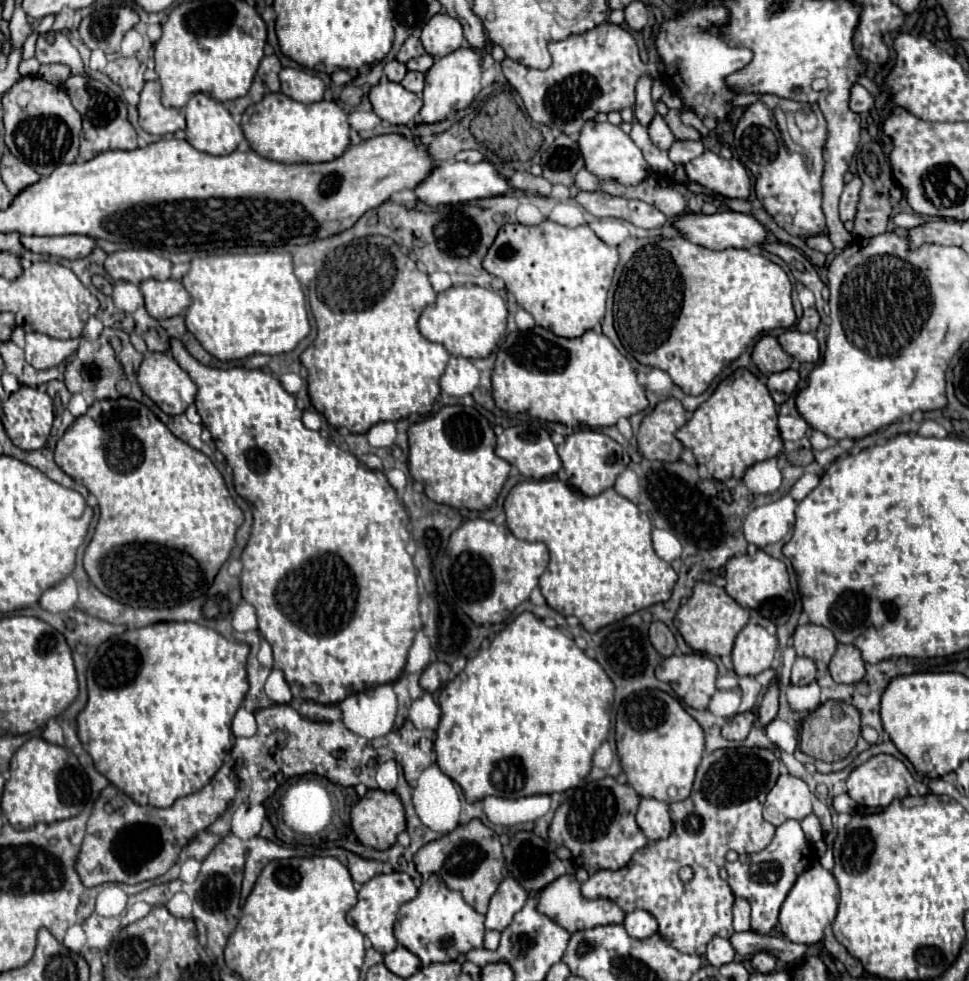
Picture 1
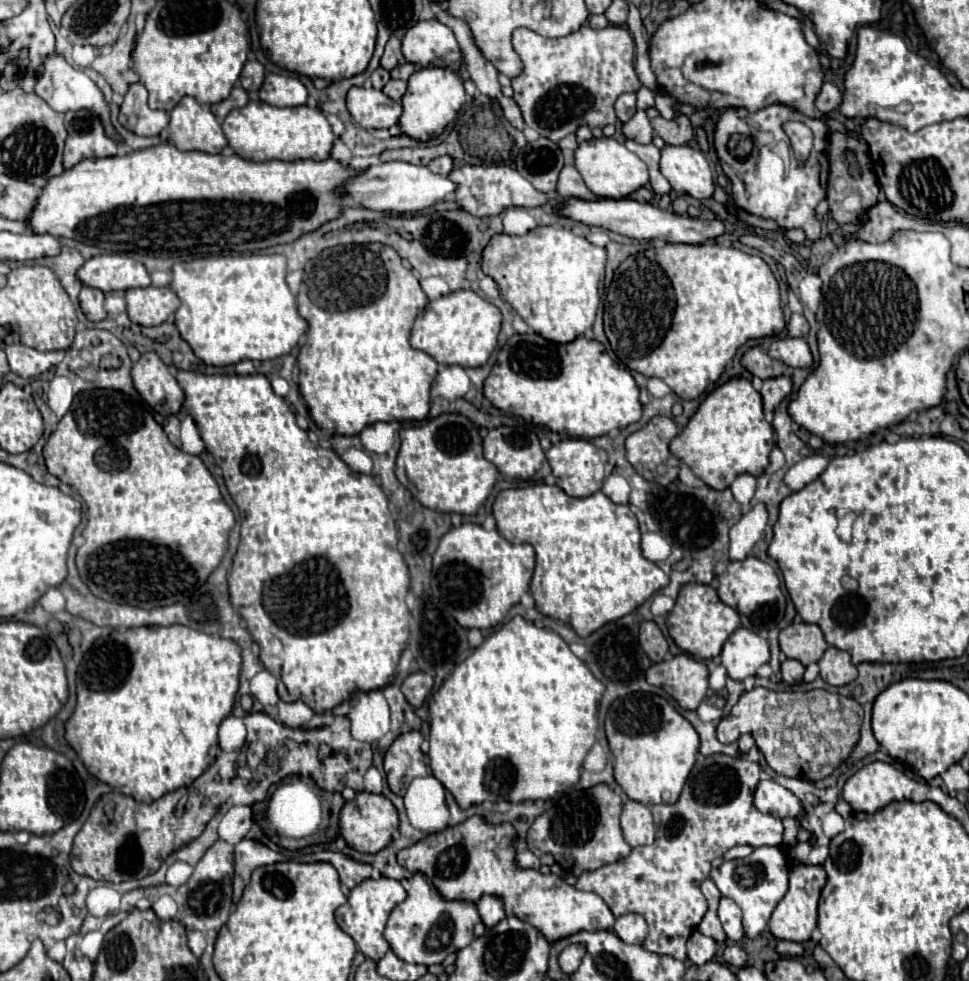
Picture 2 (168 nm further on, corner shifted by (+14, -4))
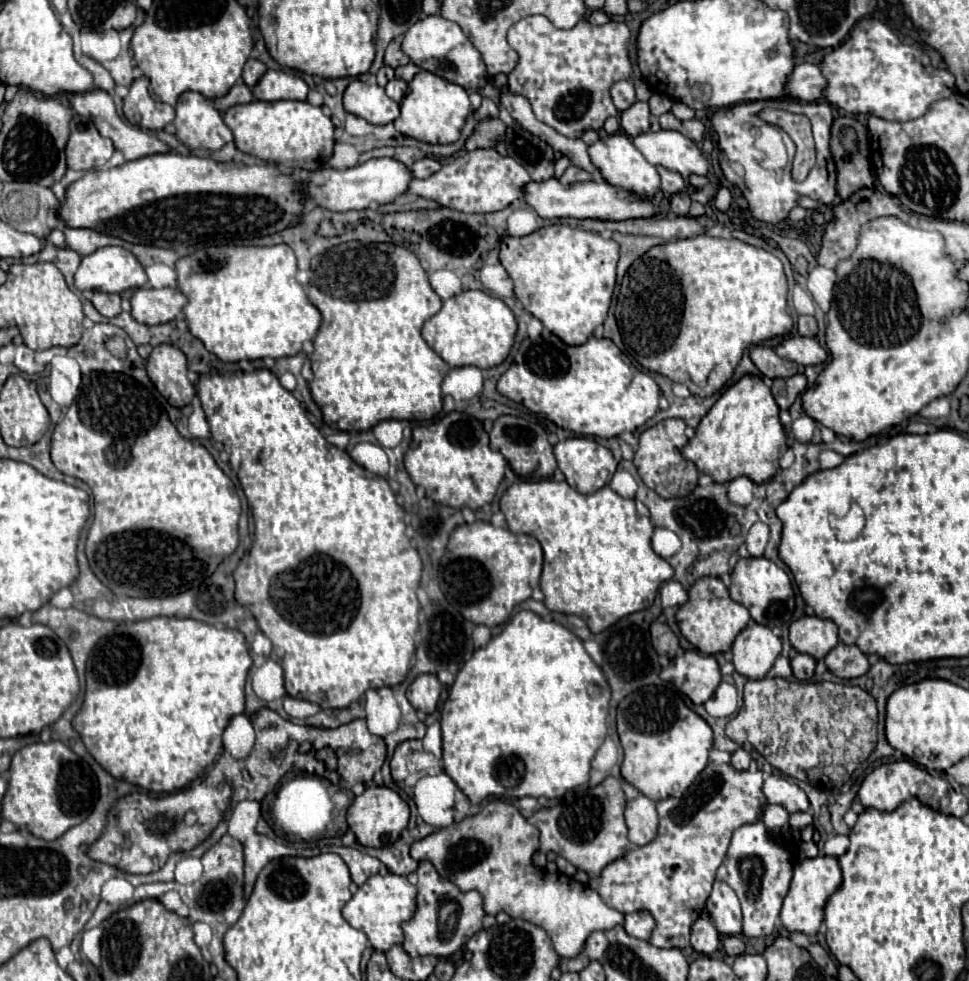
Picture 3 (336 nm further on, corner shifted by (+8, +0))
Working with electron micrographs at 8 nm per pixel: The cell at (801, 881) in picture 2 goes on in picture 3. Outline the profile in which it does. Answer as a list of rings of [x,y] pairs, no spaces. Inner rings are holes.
[[[817,856],[803,860],[795,866],[791,888],[783,900],[781,920],[789,932],[803,932],[807,936],[815,936],[823,922],[823,908],[829,896],[841,886],[841,868],[835,856]]]

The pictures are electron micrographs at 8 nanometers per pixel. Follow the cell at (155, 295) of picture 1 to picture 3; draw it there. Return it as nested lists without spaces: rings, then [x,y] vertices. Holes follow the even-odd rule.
[[[139,288],[131,298],[131,314],[137,322],[155,326],[175,320],[185,304],[187,298],[177,288]]]

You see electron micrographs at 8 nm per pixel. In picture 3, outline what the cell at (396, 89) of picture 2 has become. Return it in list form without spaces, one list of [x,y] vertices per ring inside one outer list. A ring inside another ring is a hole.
[[[393,78],[393,80],[389,80],[389,84],[385,86],[385,90],[387,90],[387,96],[391,100],[399,102],[405,96],[405,92],[407,92],[407,82],[403,82],[399,78]]]

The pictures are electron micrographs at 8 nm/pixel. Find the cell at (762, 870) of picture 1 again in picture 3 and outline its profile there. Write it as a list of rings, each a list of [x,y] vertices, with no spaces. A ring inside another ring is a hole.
[[[761,818],[755,824],[743,824],[733,832],[727,856],[723,858],[717,870],[717,880],[727,882],[735,890],[741,902],[743,936],[763,938],[773,932],[775,920],[779,918],[779,910],[793,876],[793,866],[789,856],[791,854],[785,848],[785,844],[779,838],[773,838],[769,834]]]

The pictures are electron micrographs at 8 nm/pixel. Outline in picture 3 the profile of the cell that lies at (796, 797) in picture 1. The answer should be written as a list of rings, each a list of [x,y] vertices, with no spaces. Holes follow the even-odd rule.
[[[769,776],[763,784],[763,794],[769,804],[779,804],[789,812],[807,812],[809,800],[807,794],[789,778],[783,776]]]

